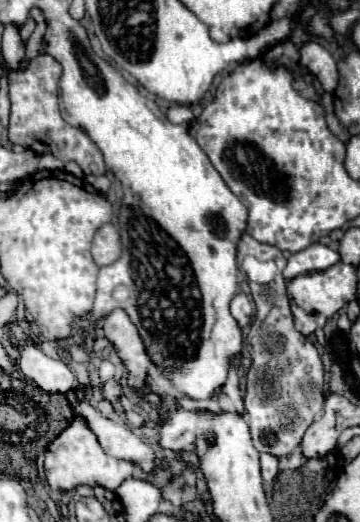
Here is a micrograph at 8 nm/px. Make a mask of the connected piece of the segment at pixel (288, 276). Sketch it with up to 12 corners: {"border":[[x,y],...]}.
{"border":[[323,244],[295,252],[283,270],[285,280],[323,272],[339,262],[339,252]]}

